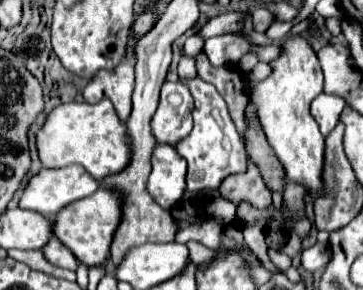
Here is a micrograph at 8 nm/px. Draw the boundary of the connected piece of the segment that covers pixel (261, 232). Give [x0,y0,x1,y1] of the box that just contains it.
[242,218,278,272]

